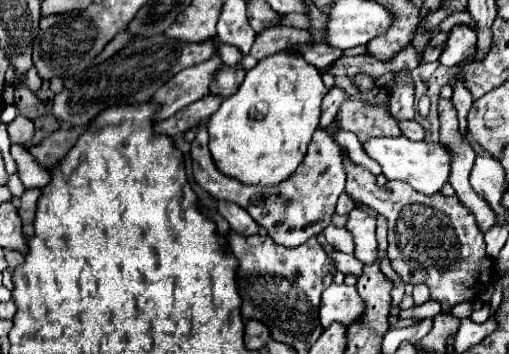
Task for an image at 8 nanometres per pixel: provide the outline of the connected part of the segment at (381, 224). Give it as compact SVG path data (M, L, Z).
M357 205L359 209L365 209L365 213L373 215L377 219L377 241L379 241L379 257L385 257L387 253L387 223L385 217L381 217L379 213L375 213L373 209L369 209L367 205Z

